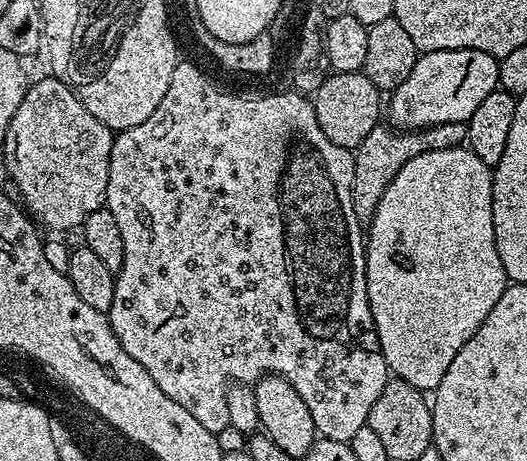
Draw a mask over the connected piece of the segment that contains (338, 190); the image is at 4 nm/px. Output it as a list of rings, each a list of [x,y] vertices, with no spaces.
[[[178,62],[171,74],[171,82],[167,85],[167,94],[163,94],[163,102],[159,102],[159,106],[155,106],[153,113],[143,122],[139,122],[139,126],[131,126],[127,130],[114,135],[104,207],[109,208],[111,214],[115,214],[115,222],[119,222],[119,234],[123,234],[123,266],[115,273],[117,277],[115,282],[115,302],[111,302],[111,310],[107,315],[109,324],[115,330],[123,350],[127,350],[127,354],[131,354],[131,358],[135,358],[135,362],[139,362],[139,366],[143,366],[143,370],[147,370],[147,374],[151,374],[151,378],[155,378],[155,382],[159,385],[159,390],[163,390],[163,394],[167,394],[167,398],[179,402],[179,406],[183,406],[183,410],[187,410],[187,414],[192,414],[202,426],[207,426],[207,430],[211,430],[216,434],[219,430],[223,430],[223,426],[229,424],[227,394],[231,382],[252,385],[260,380],[261,377],[272,374],[284,376],[287,382],[291,382],[291,386],[295,386],[295,390],[299,390],[299,398],[303,398],[303,402],[307,402],[307,410],[311,410],[311,418],[315,418],[318,437],[348,444],[351,438],[355,438],[358,430],[363,430],[367,427],[371,406],[375,406],[375,402],[379,399],[379,394],[383,394],[383,386],[391,379],[391,373],[381,353],[375,322],[371,318],[371,306],[367,298],[363,225],[355,218],[355,210],[351,206],[353,152],[343,146],[335,146],[335,142],[331,142],[331,138],[327,138],[327,134],[323,134],[322,128],[319,127],[319,118],[315,118],[315,110],[312,103],[304,95],[298,94],[293,90],[288,91],[273,92],[270,96],[236,96],[233,92],[224,92],[223,89],[216,88],[205,77],[203,69],[196,68],[193,64]]]

